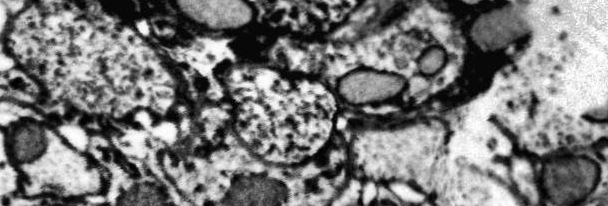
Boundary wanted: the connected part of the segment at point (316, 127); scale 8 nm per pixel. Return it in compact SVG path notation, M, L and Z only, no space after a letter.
M262 62L226 66L223 84L233 102L233 130L255 156L269 164L301 164L321 154L333 136L337 96L317 78L283 74Z

